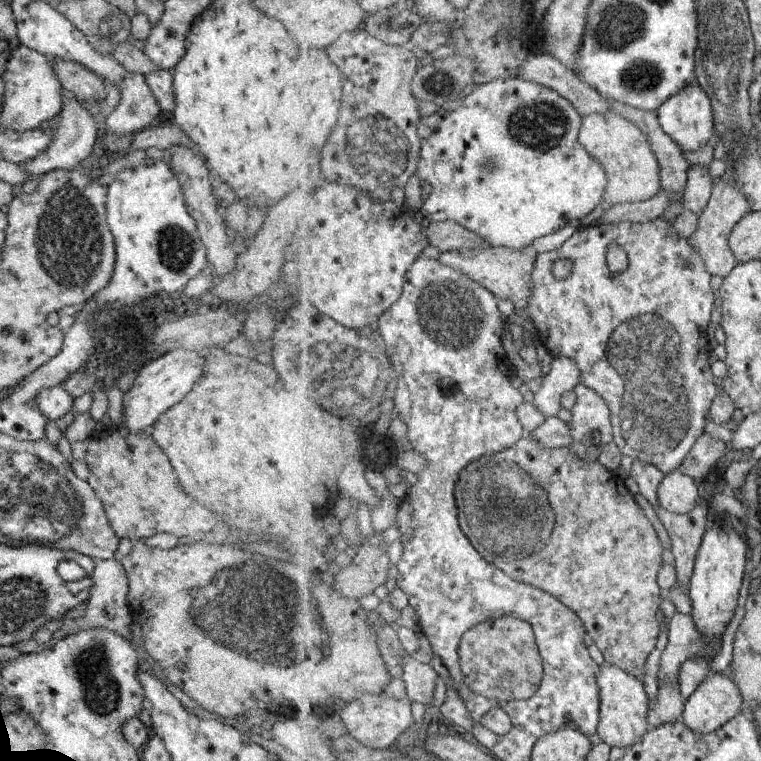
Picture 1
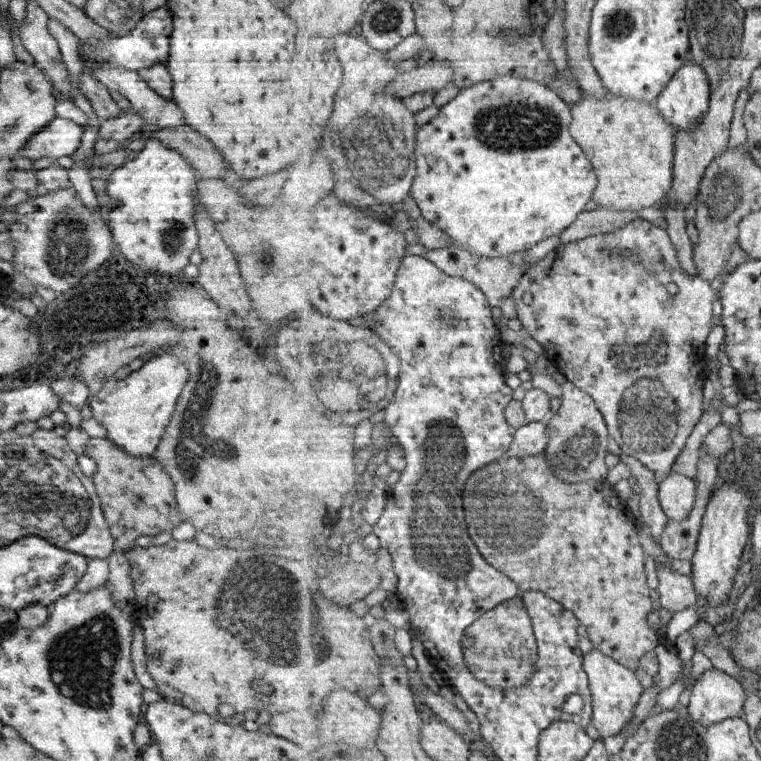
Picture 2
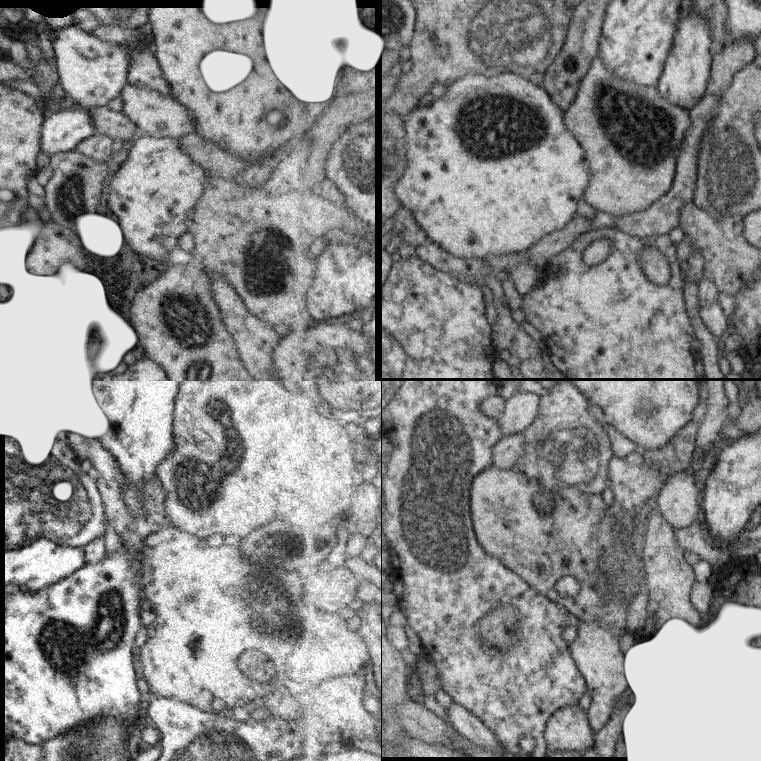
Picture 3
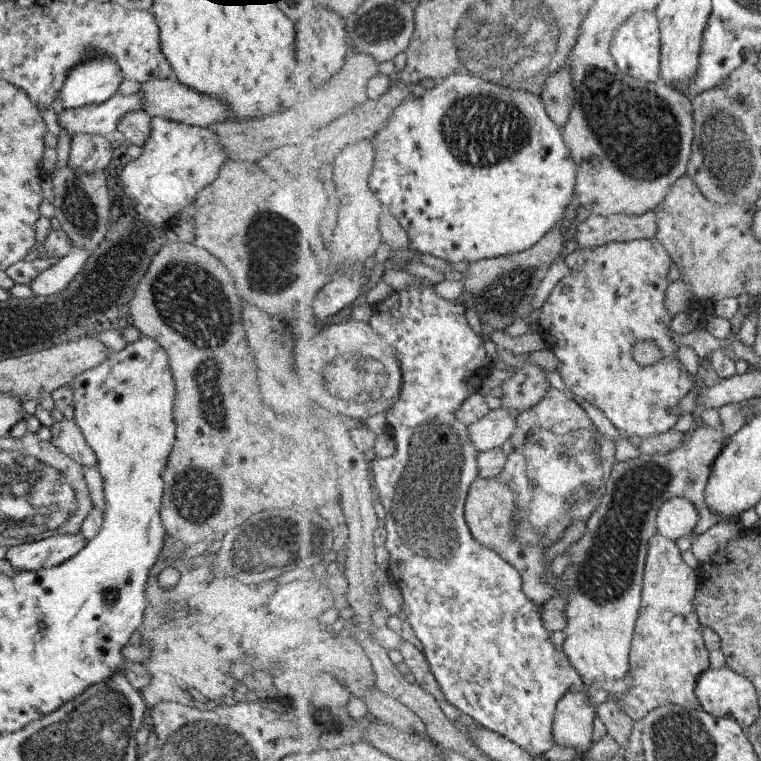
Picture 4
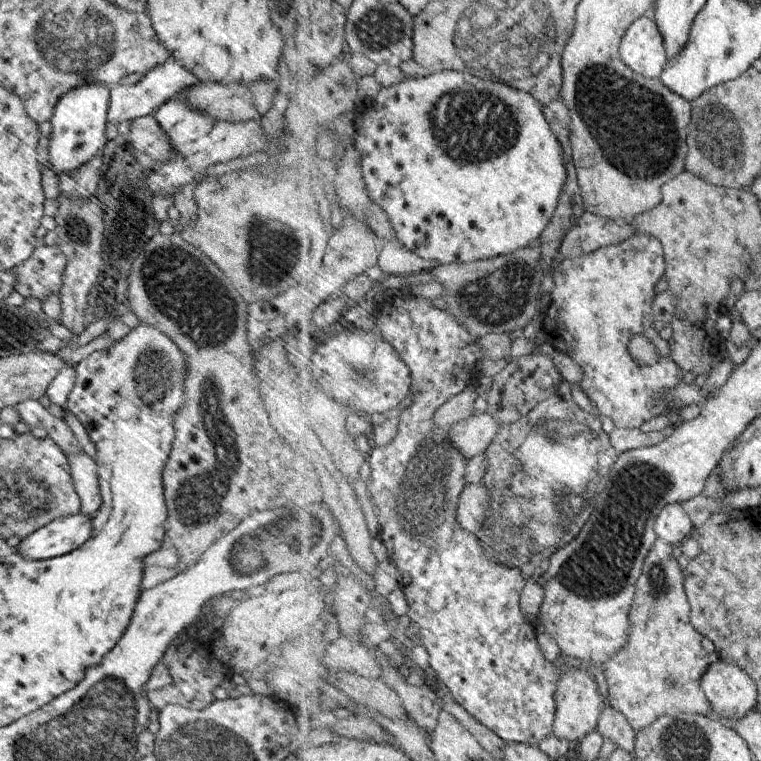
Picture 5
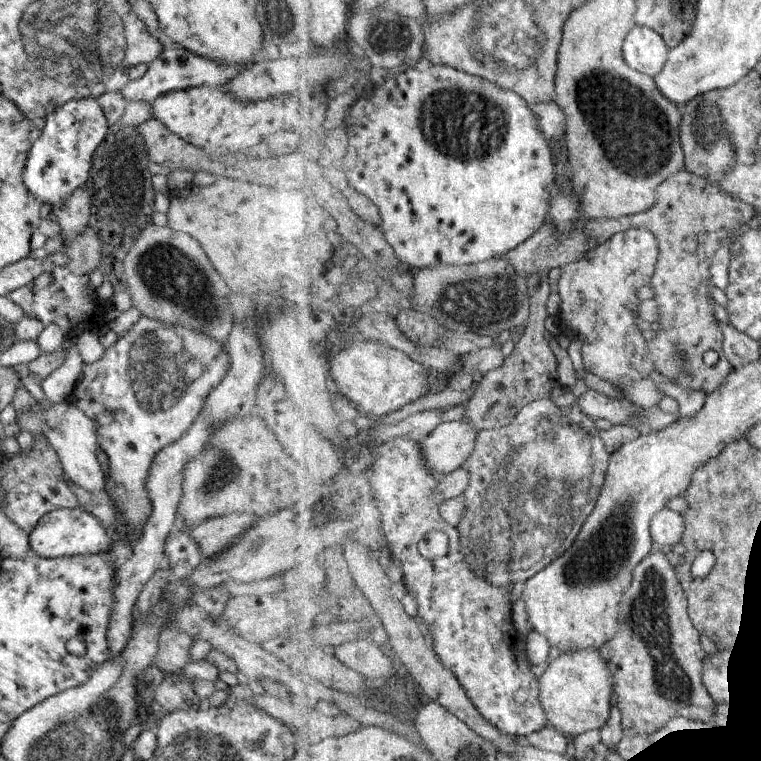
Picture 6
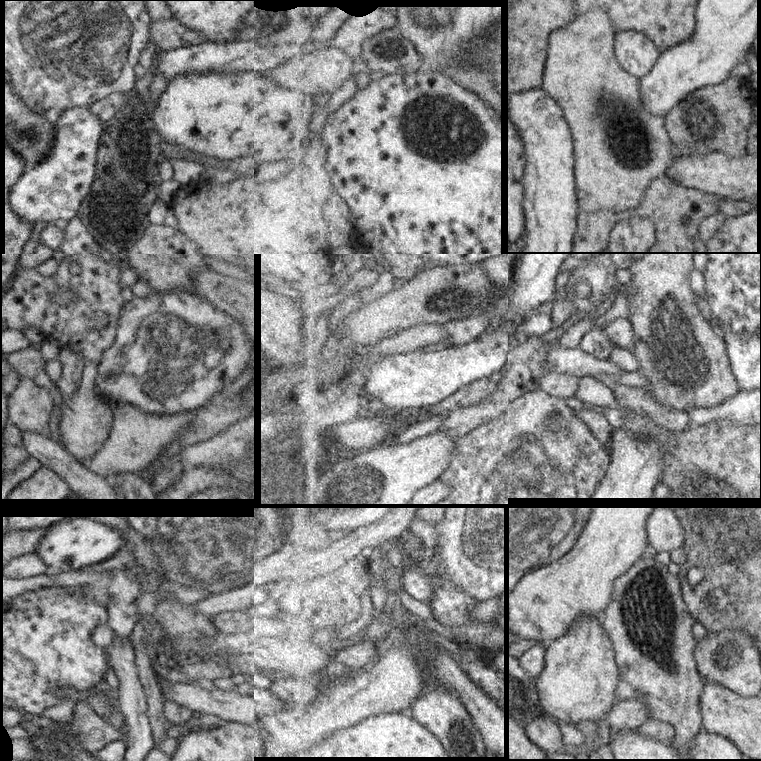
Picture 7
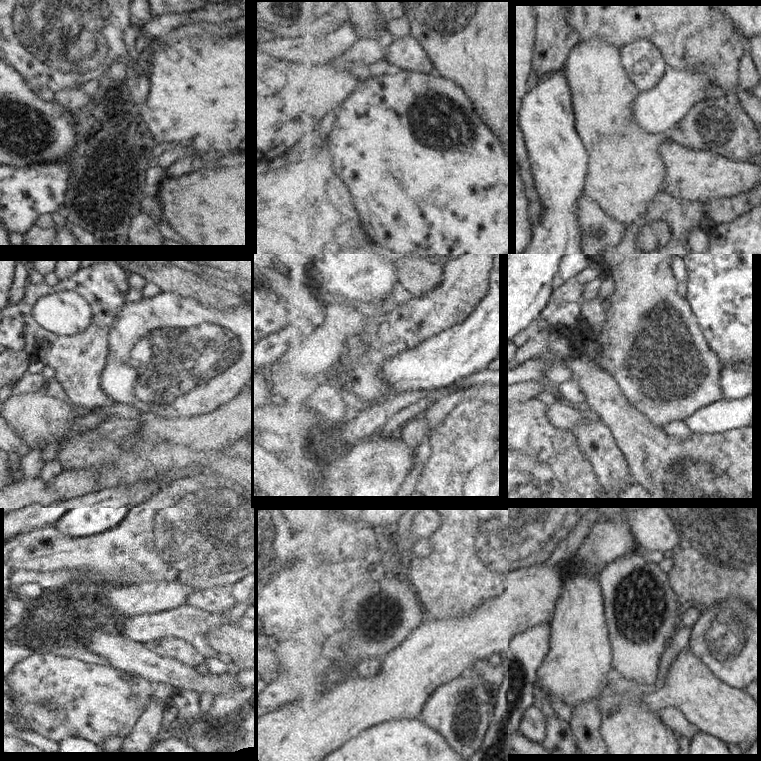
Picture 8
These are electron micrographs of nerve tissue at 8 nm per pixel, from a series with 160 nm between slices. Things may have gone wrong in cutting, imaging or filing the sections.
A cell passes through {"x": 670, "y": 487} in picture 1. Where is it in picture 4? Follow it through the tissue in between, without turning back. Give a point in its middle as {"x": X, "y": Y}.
{"x": 678, "y": 518}

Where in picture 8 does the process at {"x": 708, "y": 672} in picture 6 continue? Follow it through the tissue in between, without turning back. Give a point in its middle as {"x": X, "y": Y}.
{"x": 731, "y": 639}

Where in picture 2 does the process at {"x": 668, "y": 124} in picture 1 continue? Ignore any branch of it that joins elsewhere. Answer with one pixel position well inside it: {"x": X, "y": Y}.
{"x": 687, "y": 101}

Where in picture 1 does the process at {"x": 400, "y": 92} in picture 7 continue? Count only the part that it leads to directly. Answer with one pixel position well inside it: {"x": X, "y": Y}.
{"x": 509, "y": 164}

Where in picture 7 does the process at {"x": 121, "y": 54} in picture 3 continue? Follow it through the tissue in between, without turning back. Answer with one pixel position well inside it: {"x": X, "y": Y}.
{"x": 52, "y": 190}

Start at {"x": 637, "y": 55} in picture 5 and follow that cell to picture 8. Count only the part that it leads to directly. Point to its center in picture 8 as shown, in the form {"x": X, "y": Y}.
{"x": 644, "y": 62}

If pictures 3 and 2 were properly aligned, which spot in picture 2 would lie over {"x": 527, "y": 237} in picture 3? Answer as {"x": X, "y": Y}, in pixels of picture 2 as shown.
{"x": 526, "y": 240}

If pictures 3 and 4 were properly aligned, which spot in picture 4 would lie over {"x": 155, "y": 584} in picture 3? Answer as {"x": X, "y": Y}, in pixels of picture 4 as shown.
{"x": 151, "y": 585}

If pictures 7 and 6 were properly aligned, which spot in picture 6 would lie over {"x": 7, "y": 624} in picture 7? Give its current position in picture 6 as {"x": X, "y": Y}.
{"x": 5, "y": 615}

